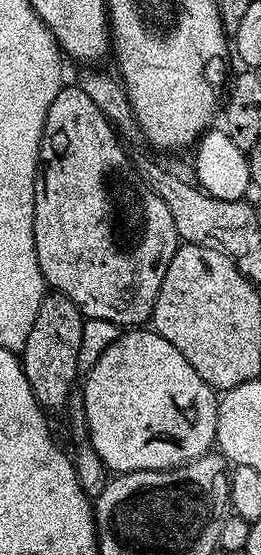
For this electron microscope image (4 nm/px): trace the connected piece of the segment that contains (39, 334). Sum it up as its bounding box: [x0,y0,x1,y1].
[21,291,84,412]

